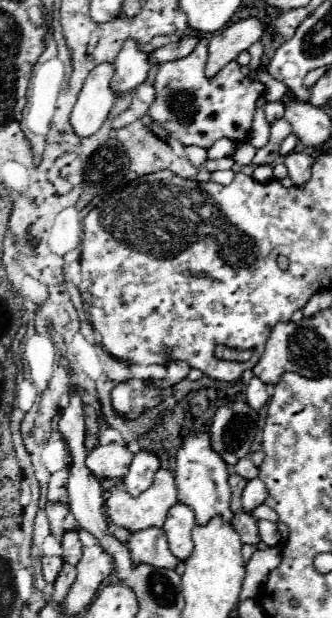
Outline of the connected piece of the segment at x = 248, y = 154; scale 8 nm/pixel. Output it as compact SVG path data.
M241 145L237 151L235 151L235 163L241 163L241 165L249 165L251 161L253 161L253 157L255 157L255 147L251 147L251 149L247 149L247 145Z

